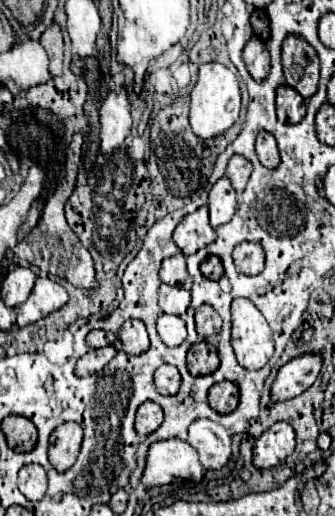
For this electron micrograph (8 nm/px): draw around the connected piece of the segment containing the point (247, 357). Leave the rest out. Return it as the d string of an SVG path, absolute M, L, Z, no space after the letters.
M247 298L231 302L231 344L237 362L247 370L263 368L273 356L273 334L265 316Z

